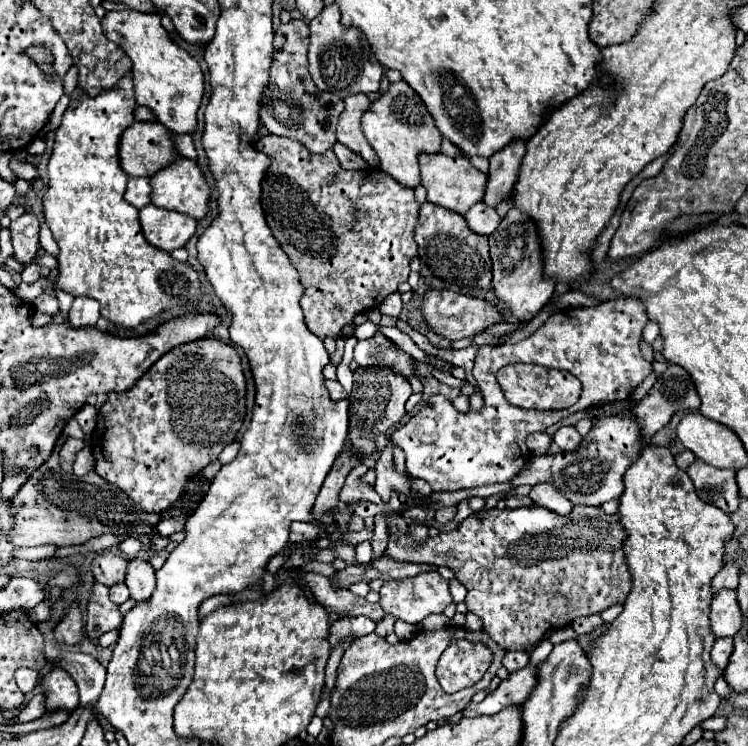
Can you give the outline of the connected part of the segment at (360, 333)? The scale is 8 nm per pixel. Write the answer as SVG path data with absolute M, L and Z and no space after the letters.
M364 321L362 325L358 325L358 327L354 329L354 337L356 337L356 339L370 339L376 331L378 331L378 327L376 327L372 321Z

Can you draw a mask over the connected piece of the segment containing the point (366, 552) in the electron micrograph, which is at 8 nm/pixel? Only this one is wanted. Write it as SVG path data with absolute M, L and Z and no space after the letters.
M365 540L355 547L356 560L359 564L367 564L372 558L373 550L370 541Z

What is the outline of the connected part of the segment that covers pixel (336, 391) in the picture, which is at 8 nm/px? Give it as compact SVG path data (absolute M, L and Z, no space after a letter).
M326 381L324 385L326 385L328 395L330 395L332 401L342 401L342 399L346 399L346 391L344 391L344 387L342 387L338 381Z

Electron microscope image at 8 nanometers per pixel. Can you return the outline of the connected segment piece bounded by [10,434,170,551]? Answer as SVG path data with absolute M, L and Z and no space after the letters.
M62 434L58 439L50 459L40 465L28 479L28 483L14 495L12 513L16 519L10 541L18 547L36 547L36 545L80 545L92 537L112 533L118 537L150 537L154 549L164 549L168 537L162 537L156 527L160 523L160 513L140 511L130 497L102 479L96 471L90 471L84 477L74 473L64 473L60 469L59 452L67 436Z

